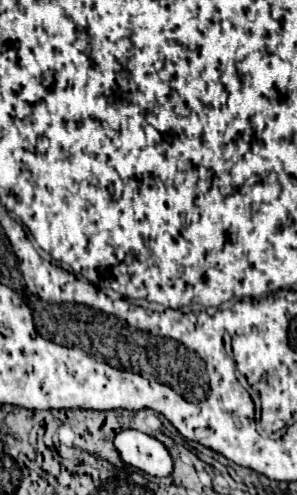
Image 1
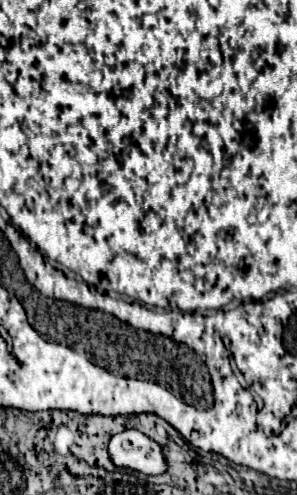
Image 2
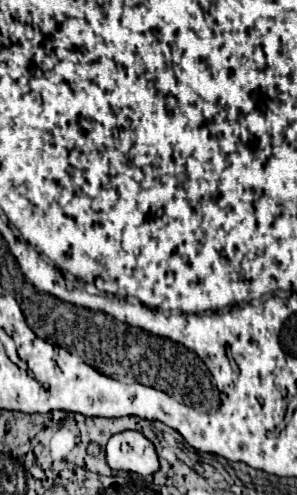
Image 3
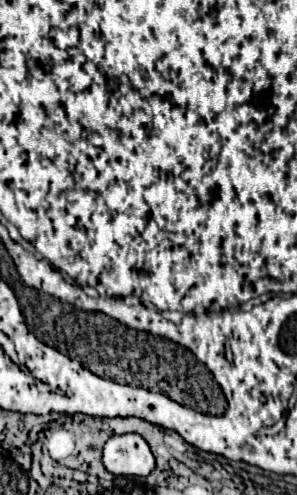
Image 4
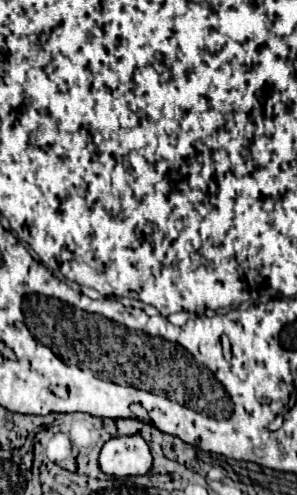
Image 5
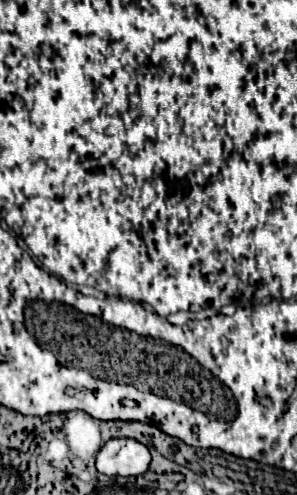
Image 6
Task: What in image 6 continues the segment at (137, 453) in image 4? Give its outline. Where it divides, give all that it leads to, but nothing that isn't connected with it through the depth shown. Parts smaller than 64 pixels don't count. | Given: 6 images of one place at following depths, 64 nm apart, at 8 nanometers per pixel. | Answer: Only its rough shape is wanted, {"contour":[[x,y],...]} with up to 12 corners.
{"contour":[[132,438],[108,440],[96,458],[106,476],[138,476],[150,450]]}

